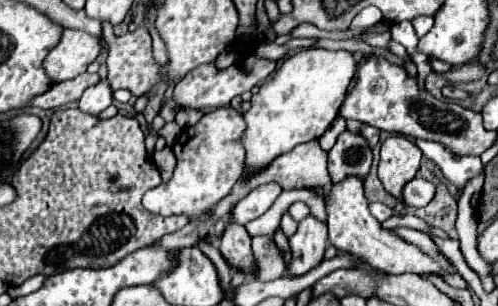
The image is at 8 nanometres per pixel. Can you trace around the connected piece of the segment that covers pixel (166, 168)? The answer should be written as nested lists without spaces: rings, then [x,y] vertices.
[[[164,148],[160,152],[154,152],[154,164],[158,166],[158,170],[162,174],[162,182],[168,182],[168,178],[172,178],[174,166],[176,166],[174,152],[170,148]]]

